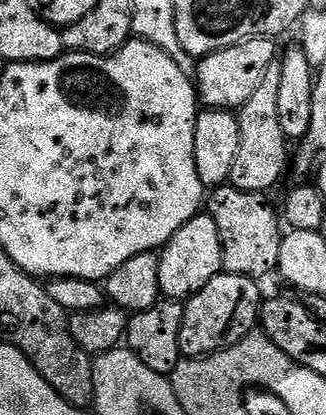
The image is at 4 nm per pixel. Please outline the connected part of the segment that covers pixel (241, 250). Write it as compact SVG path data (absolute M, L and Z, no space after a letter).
M229 185L213 188L209 192L204 207L216 223L222 246L222 271L225 274L259 277L277 268L284 231L280 226L279 212L275 208L273 211L264 200L262 195Z

